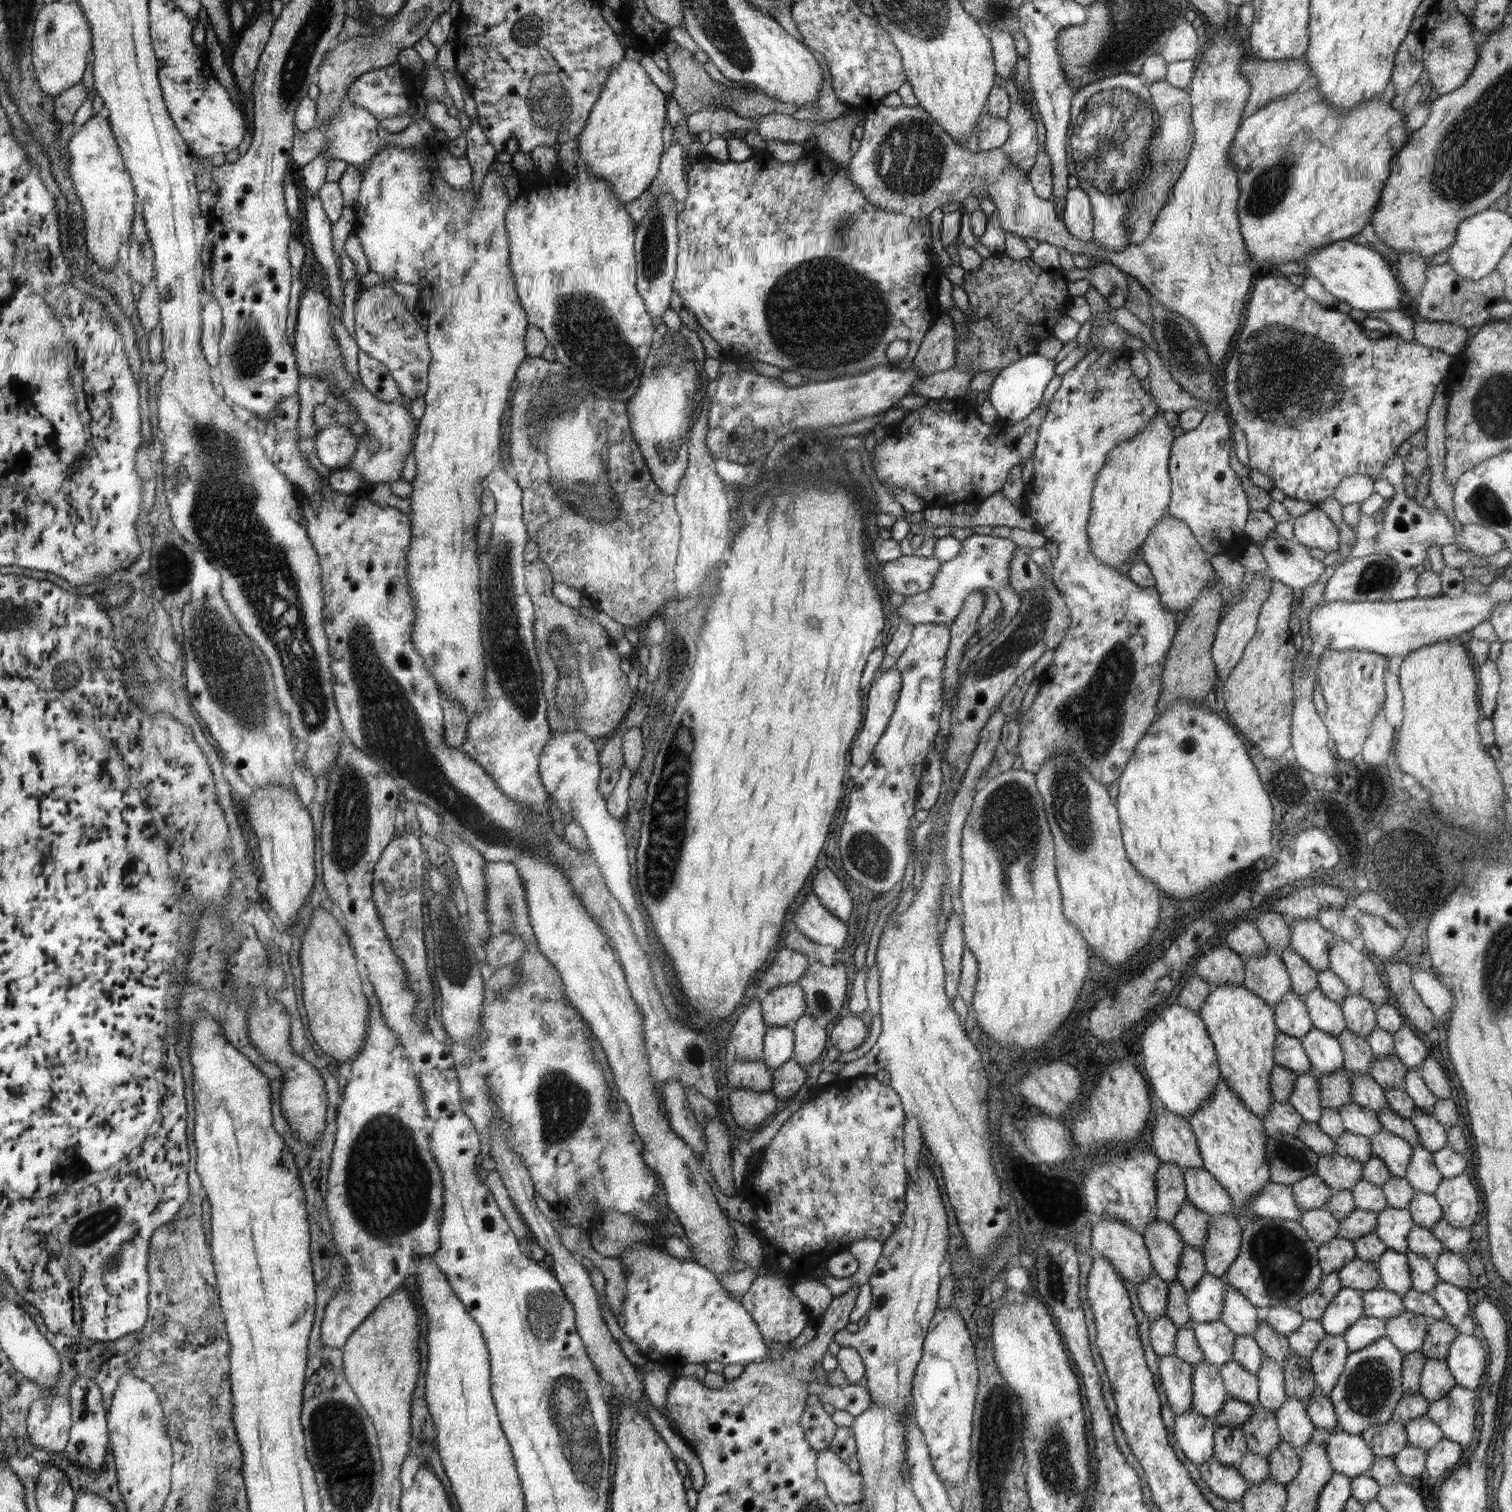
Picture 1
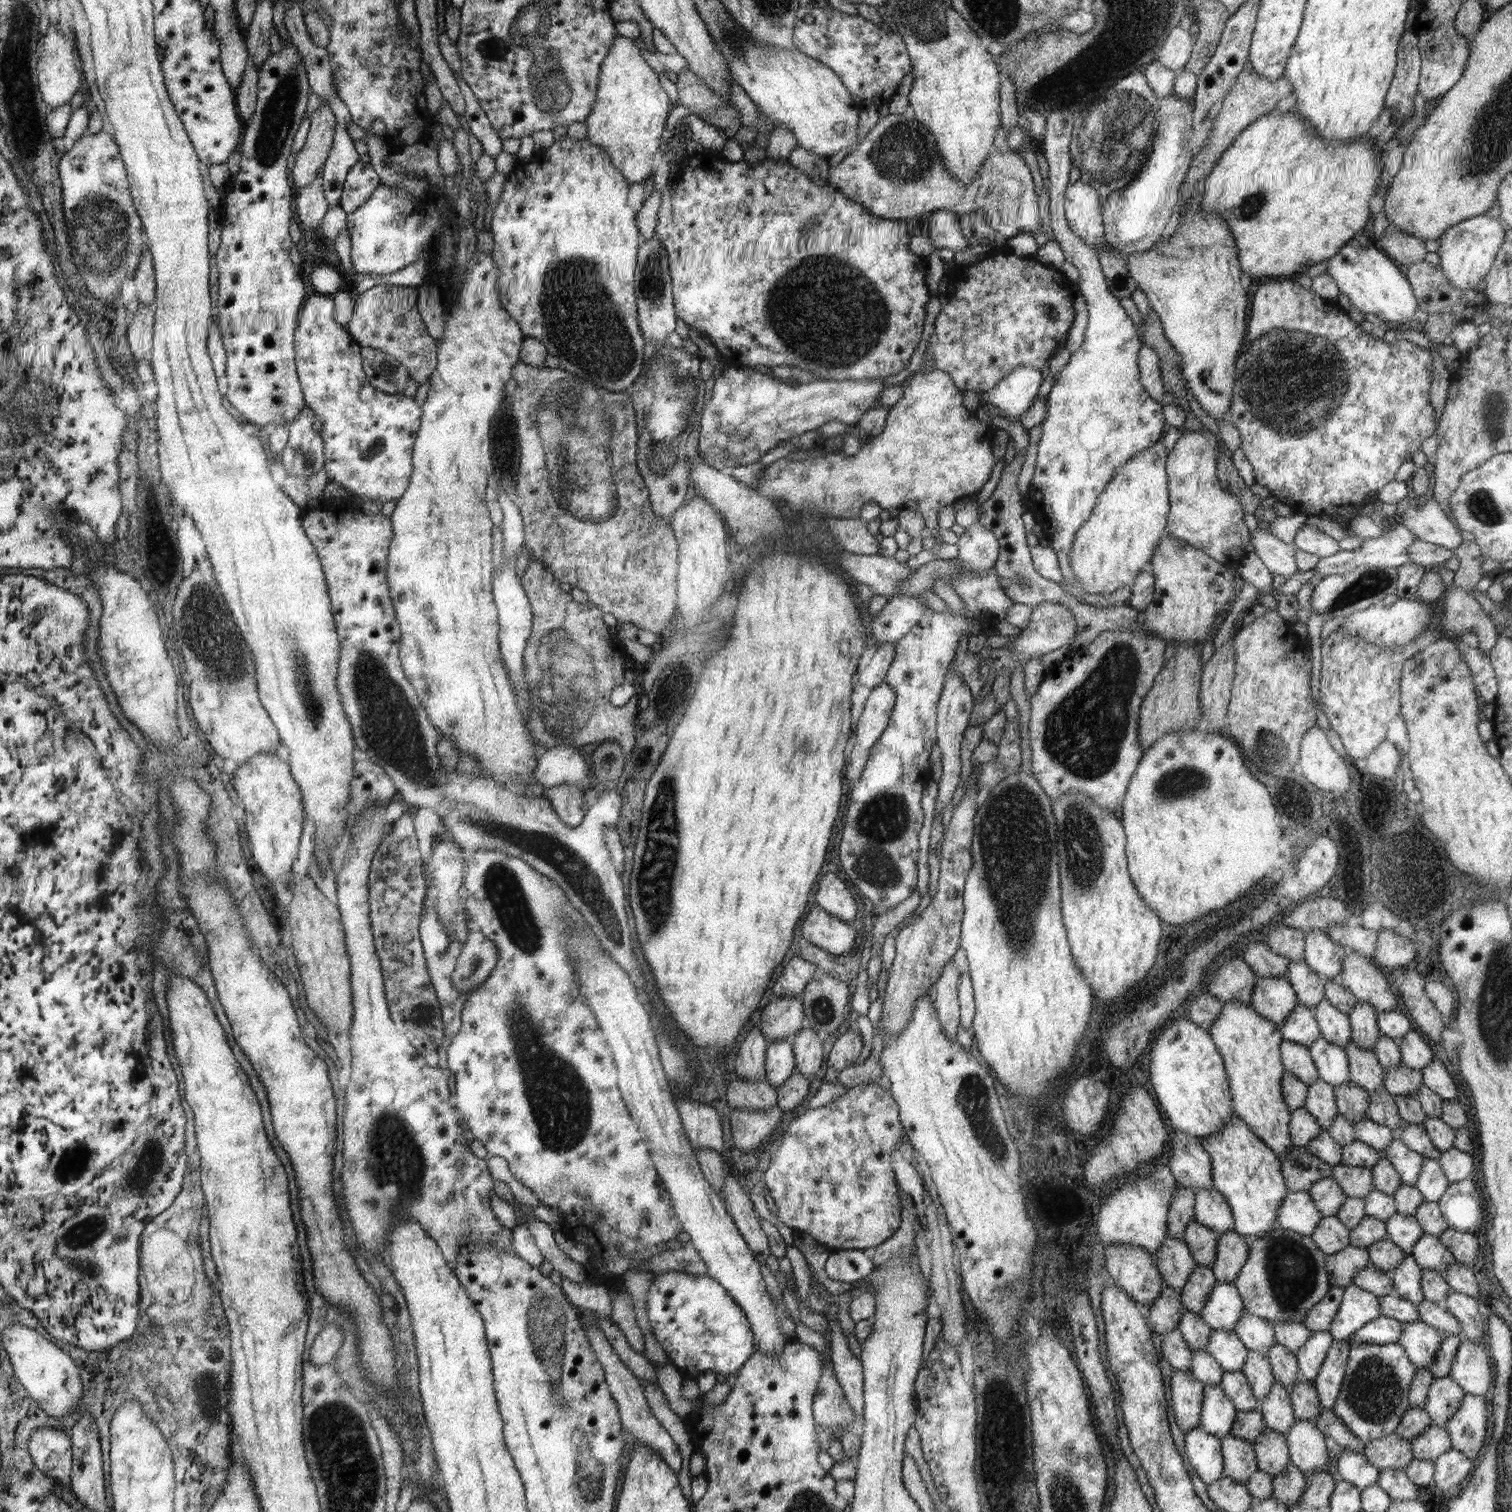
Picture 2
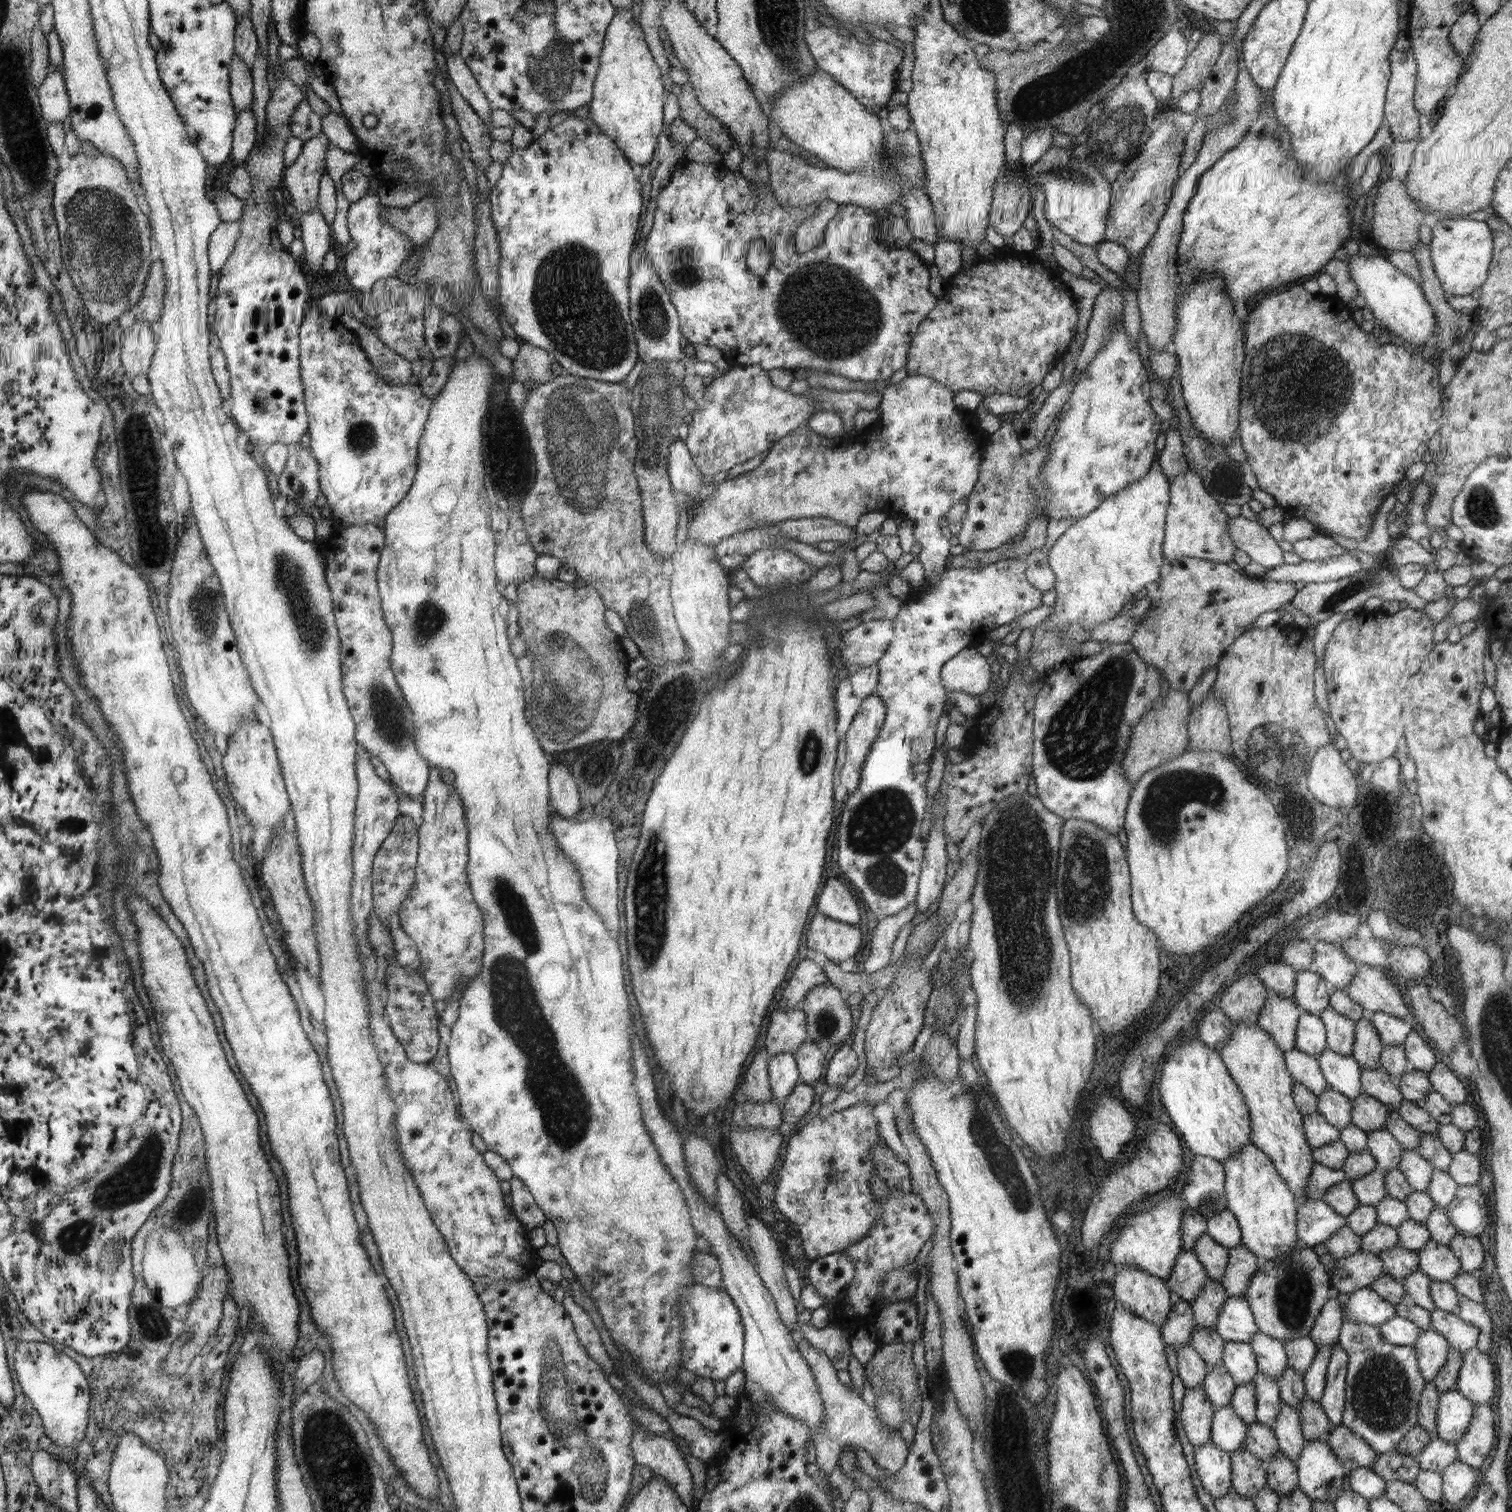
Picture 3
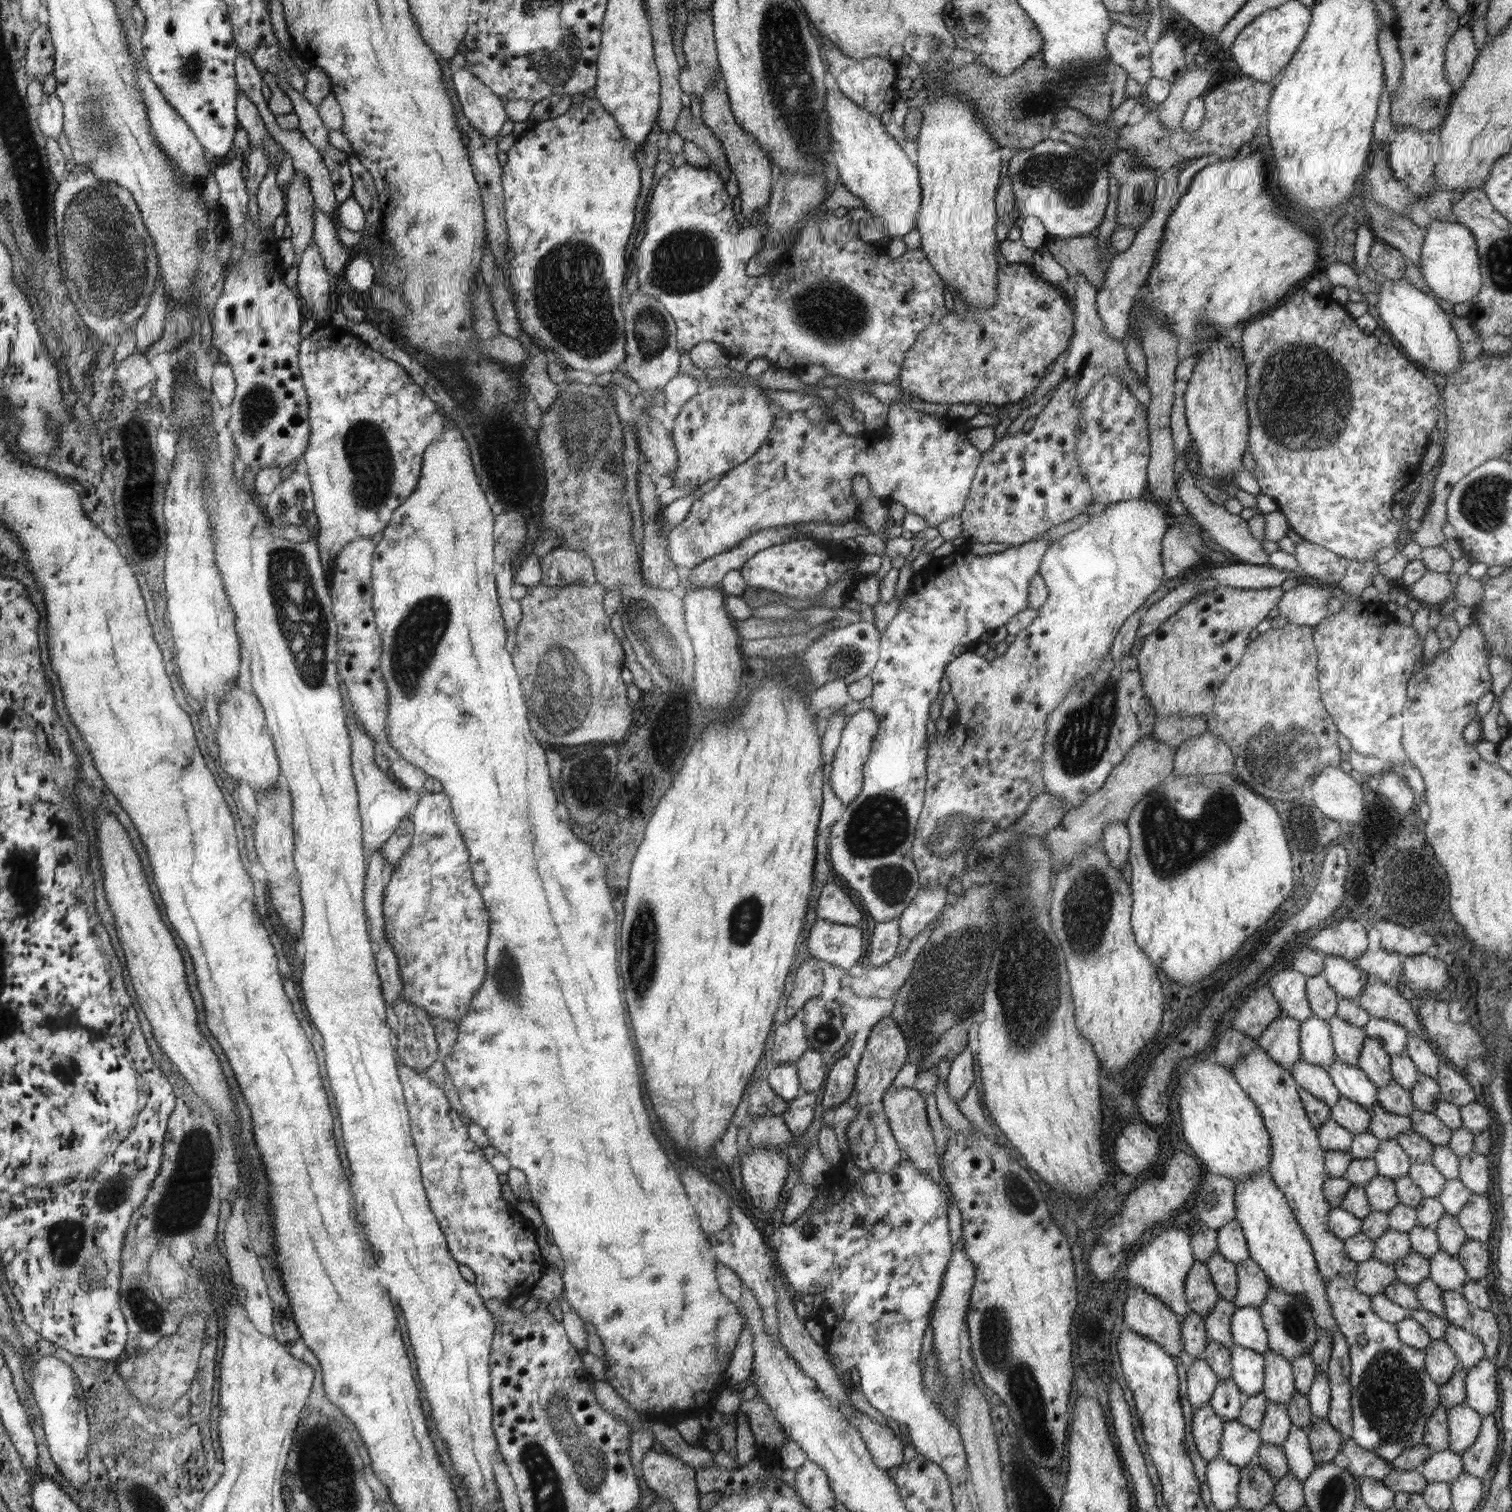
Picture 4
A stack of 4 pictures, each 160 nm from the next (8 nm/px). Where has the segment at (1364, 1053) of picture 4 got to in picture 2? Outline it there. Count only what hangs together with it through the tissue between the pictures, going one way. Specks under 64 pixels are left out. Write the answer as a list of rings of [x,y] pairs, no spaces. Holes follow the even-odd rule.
[[[1358,1002],[1347,1015],[1351,1024],[1352,1043],[1362,1050],[1373,1051],[1382,1036],[1375,1008],[1371,1004]]]

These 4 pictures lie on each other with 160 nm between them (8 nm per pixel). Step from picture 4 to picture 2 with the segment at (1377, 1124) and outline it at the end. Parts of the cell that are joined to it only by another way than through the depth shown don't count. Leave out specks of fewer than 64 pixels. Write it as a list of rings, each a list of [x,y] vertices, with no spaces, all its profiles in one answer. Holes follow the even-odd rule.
[[[1350,1081],[1334,1087],[1338,1112],[1351,1123],[1367,1116],[1369,1092]]]

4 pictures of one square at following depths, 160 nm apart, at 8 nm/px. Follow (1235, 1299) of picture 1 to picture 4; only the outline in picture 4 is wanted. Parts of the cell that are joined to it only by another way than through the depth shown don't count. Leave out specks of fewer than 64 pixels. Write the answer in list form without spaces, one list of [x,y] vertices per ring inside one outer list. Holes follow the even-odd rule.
[[[1269,1349],[1262,1356],[1264,1358],[1262,1394],[1270,1403],[1287,1405],[1297,1392],[1291,1362]]]

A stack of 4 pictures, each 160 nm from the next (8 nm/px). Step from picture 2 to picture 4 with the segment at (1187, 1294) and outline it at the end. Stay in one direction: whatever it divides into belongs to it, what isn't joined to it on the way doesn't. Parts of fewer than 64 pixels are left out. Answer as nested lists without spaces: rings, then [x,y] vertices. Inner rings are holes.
[[[1221,1298],[1213,1311],[1204,1316],[1207,1337],[1219,1342],[1229,1351],[1235,1345],[1231,1331],[1231,1318],[1235,1307],[1232,1301]]]

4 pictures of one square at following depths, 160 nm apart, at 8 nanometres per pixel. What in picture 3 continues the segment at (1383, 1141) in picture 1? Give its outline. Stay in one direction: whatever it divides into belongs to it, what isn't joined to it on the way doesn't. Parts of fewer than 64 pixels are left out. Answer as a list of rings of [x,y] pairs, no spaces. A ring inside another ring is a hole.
[[[1403,1149],[1398,1169],[1404,1173],[1406,1182],[1413,1191],[1428,1191],[1435,1168],[1417,1150]]]

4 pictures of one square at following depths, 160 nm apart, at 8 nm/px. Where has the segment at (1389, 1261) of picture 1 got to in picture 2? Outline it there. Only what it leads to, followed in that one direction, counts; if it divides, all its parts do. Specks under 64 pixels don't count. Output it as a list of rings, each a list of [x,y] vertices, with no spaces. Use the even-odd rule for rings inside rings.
[[[1411,1254],[1388,1273],[1396,1290],[1395,1294],[1415,1305],[1425,1299],[1421,1289],[1423,1268]]]

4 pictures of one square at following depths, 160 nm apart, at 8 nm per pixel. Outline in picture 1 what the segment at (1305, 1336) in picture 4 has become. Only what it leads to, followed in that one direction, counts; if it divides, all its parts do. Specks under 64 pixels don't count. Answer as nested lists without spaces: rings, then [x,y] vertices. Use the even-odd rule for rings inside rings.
[[[1257,1217],[1243,1228],[1238,1256],[1226,1271],[1224,1279],[1262,1312],[1274,1306],[1296,1307],[1305,1296],[1317,1289],[1324,1275],[1319,1265],[1318,1247],[1296,1220]]]

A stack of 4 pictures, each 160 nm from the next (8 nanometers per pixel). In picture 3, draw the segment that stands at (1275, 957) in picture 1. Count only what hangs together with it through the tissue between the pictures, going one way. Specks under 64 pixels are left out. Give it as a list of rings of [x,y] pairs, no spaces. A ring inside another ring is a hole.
[[[1268,990],[1266,1004],[1258,1015],[1257,1025],[1268,1033],[1282,1052],[1295,1048],[1297,1022],[1302,1009],[1292,999]]]

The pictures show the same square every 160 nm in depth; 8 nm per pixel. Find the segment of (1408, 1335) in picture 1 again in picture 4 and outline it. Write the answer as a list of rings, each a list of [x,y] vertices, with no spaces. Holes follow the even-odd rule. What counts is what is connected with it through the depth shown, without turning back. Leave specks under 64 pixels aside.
[[[1432,1339],[1424,1352],[1425,1370],[1430,1379],[1436,1381],[1438,1385],[1446,1384],[1460,1366],[1450,1345],[1444,1339]]]

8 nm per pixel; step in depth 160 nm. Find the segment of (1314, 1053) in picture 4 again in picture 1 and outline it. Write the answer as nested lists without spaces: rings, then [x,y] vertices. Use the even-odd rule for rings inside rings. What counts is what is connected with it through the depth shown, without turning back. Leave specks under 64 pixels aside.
[[[1294,992],[1285,994],[1274,1006],[1274,1012],[1279,1033],[1301,1040],[1312,1030],[1313,1024],[1307,1006],[1299,994]]]

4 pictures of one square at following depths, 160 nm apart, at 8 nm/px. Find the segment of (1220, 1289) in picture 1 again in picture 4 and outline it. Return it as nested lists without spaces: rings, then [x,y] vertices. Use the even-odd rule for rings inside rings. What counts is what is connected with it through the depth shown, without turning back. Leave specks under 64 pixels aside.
[[[1235,1307],[1231,1318],[1232,1338],[1236,1345],[1258,1354],[1269,1349],[1268,1336],[1261,1312],[1253,1307]]]

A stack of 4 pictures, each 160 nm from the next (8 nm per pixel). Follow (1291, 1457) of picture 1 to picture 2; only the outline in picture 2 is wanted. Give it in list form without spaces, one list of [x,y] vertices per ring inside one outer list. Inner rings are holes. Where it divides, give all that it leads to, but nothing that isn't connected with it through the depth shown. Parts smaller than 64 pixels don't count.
[[[1289,1464],[1273,1477],[1273,1497],[1288,1508],[1294,1507],[1300,1501],[1307,1485],[1307,1475],[1293,1464]]]

